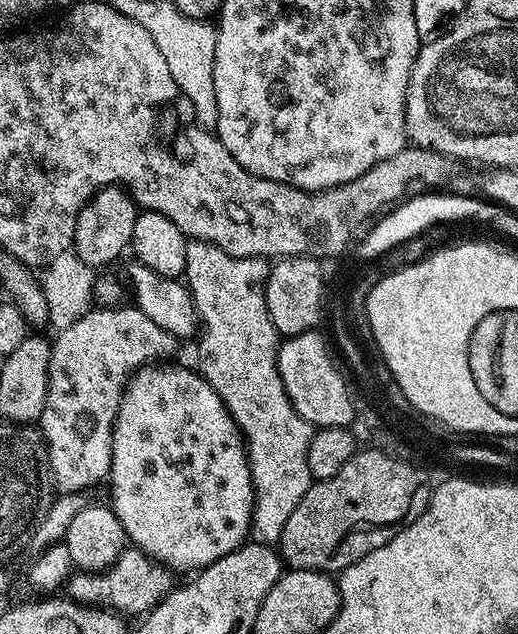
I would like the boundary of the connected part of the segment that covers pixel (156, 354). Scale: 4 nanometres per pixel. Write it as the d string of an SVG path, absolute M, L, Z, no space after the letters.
M96 306L85 313L84 316L78 318L72 326L57 331L55 333L56 340L51 341L52 353L50 354L50 370L48 371L48 389L46 390L46 406L42 410L38 427L40 433L44 435L44 441L48 444L48 460L52 464L52 483L55 491L60 494L67 494L70 492L87 493L88 488L95 486L99 480L102 482L108 480L108 472L112 469L112 431L114 430L114 422L118 414L118 406L124 397L124 387L128 385L128 380L132 373L144 367L145 364L163 361L172 351L178 347L176 337L171 336L166 330L162 330L158 326L154 326L154 322L150 322L150 318L146 318L146 314L142 314L142 310L135 306L103 307Z

